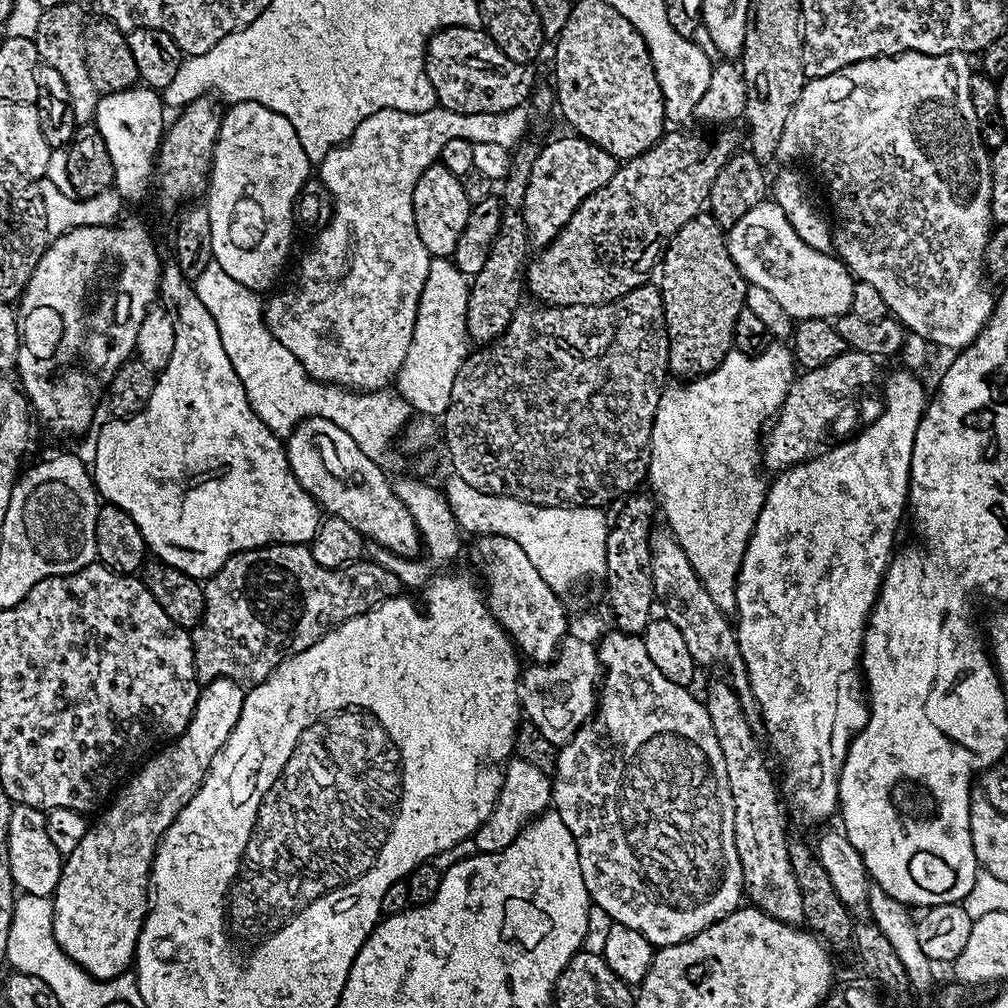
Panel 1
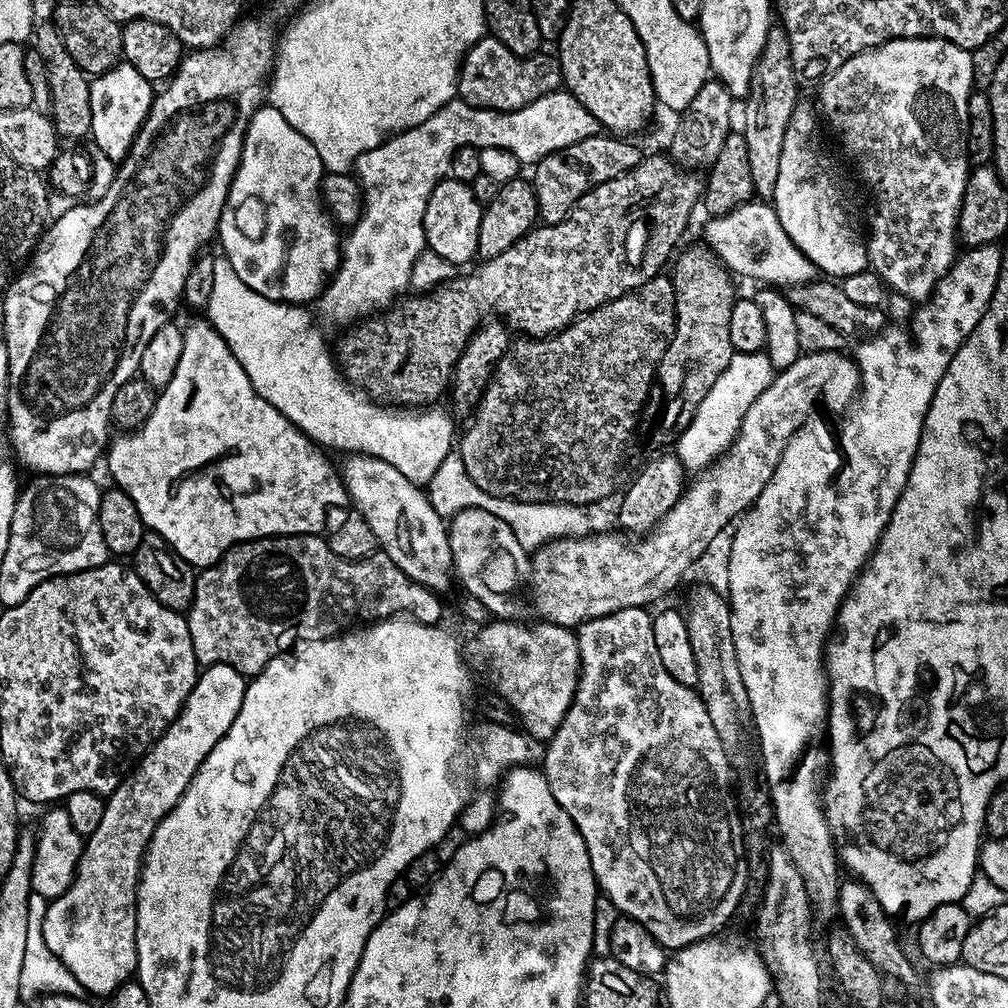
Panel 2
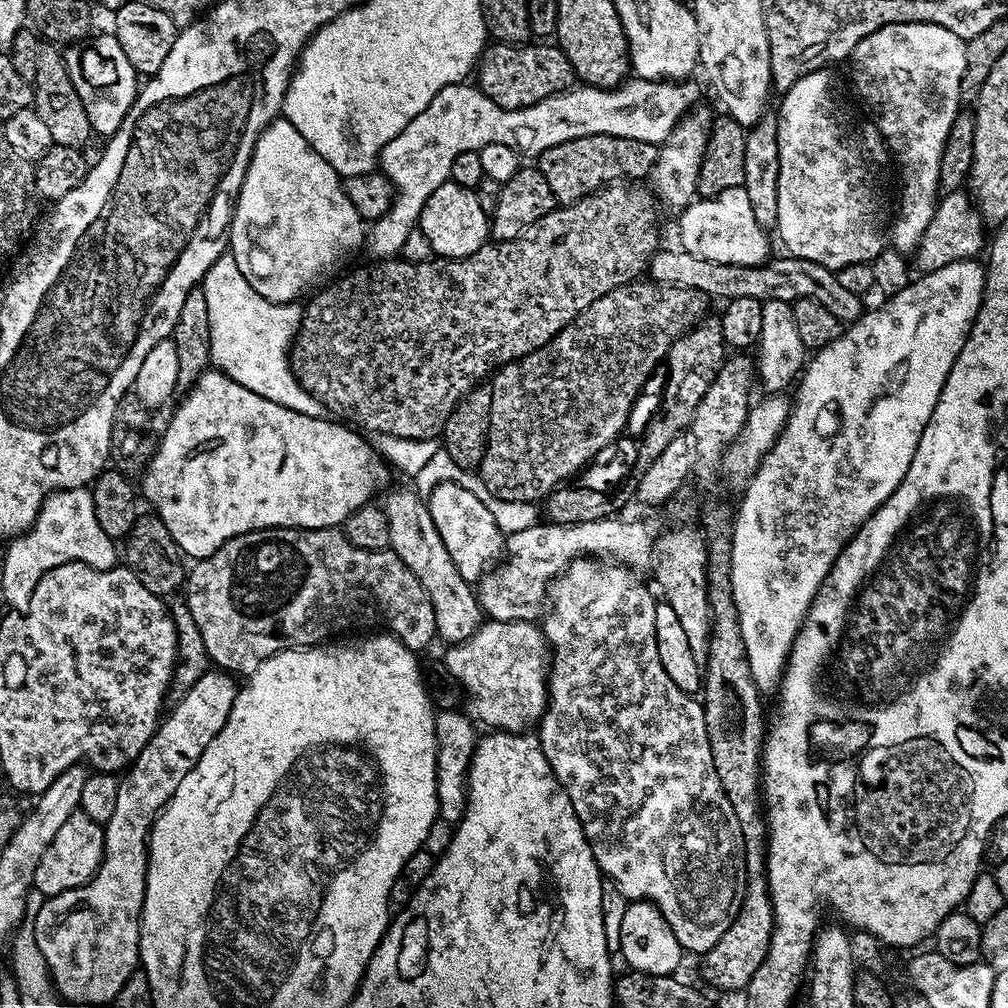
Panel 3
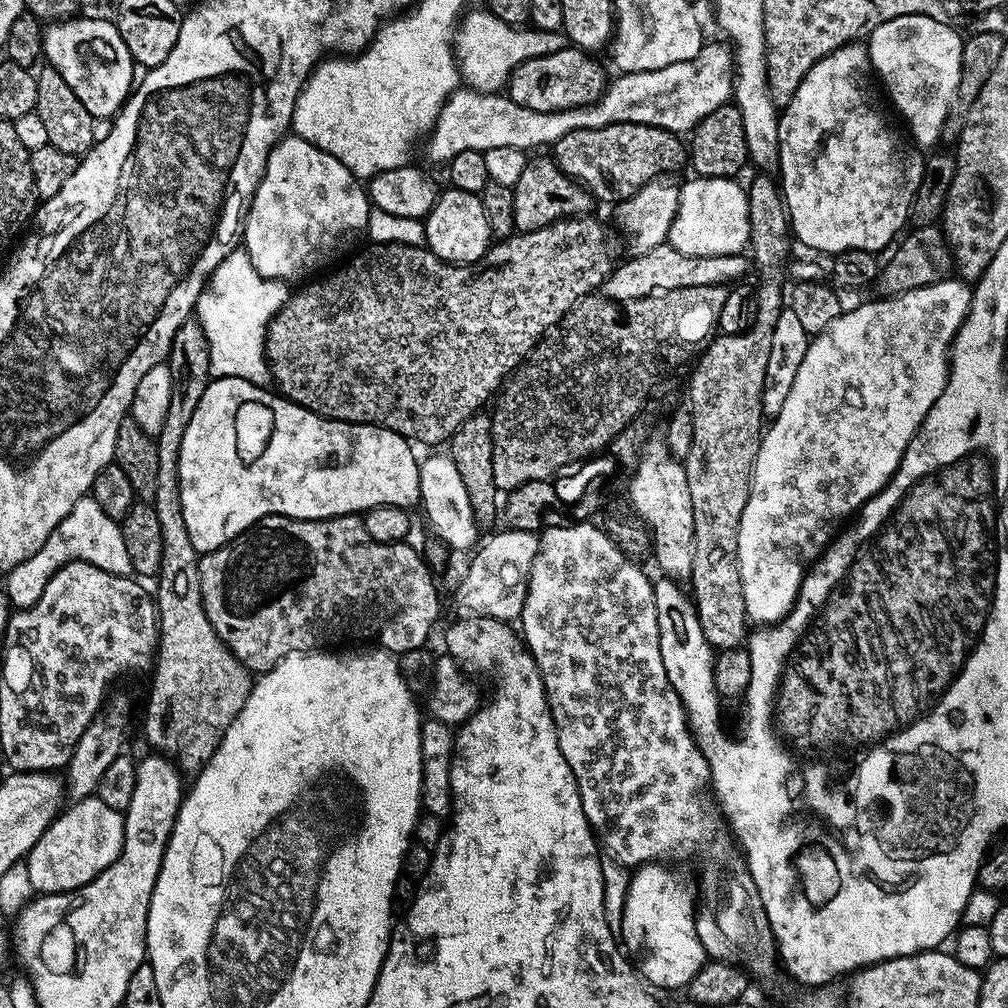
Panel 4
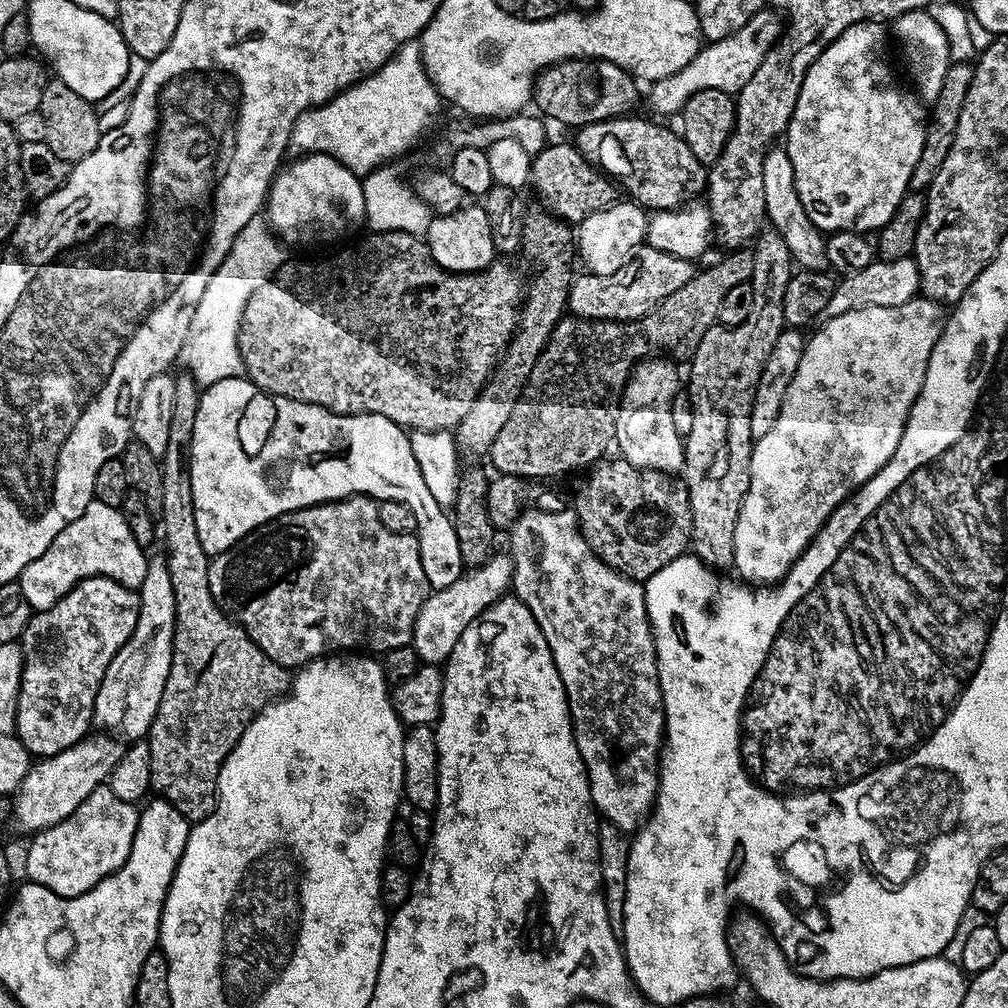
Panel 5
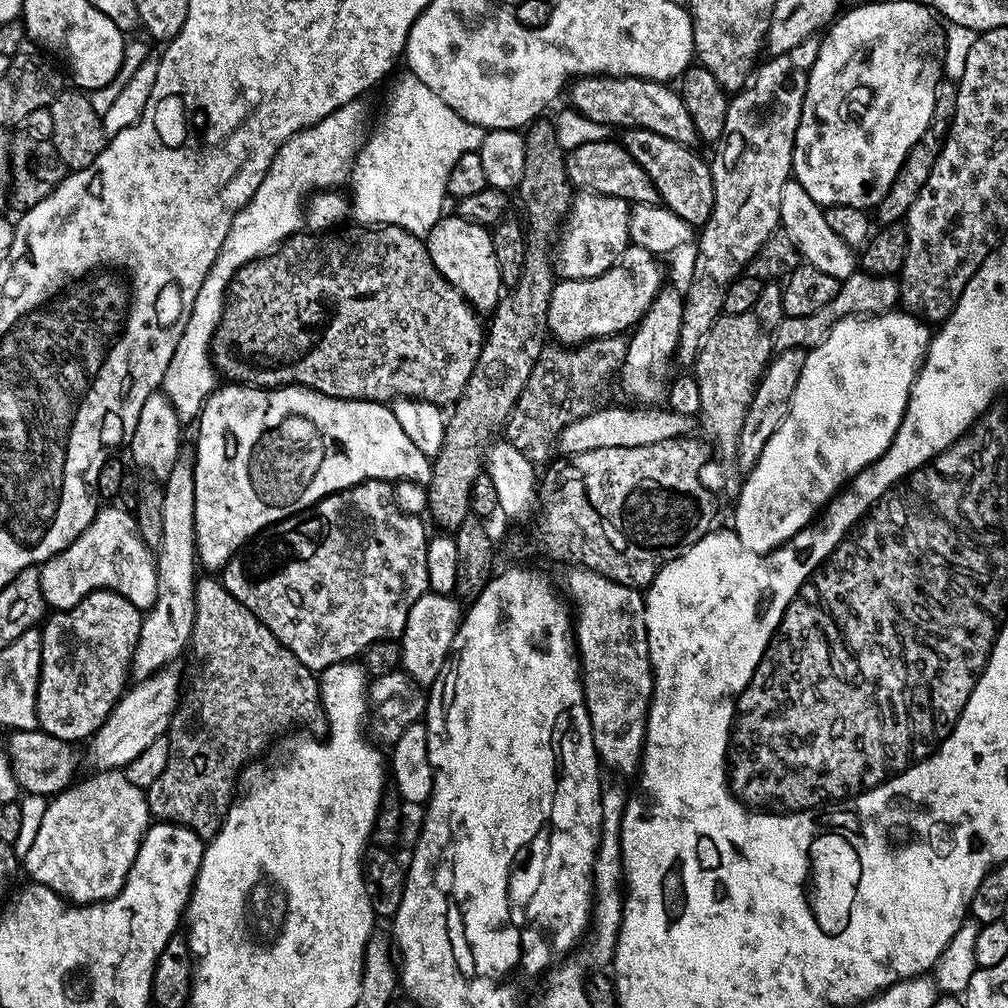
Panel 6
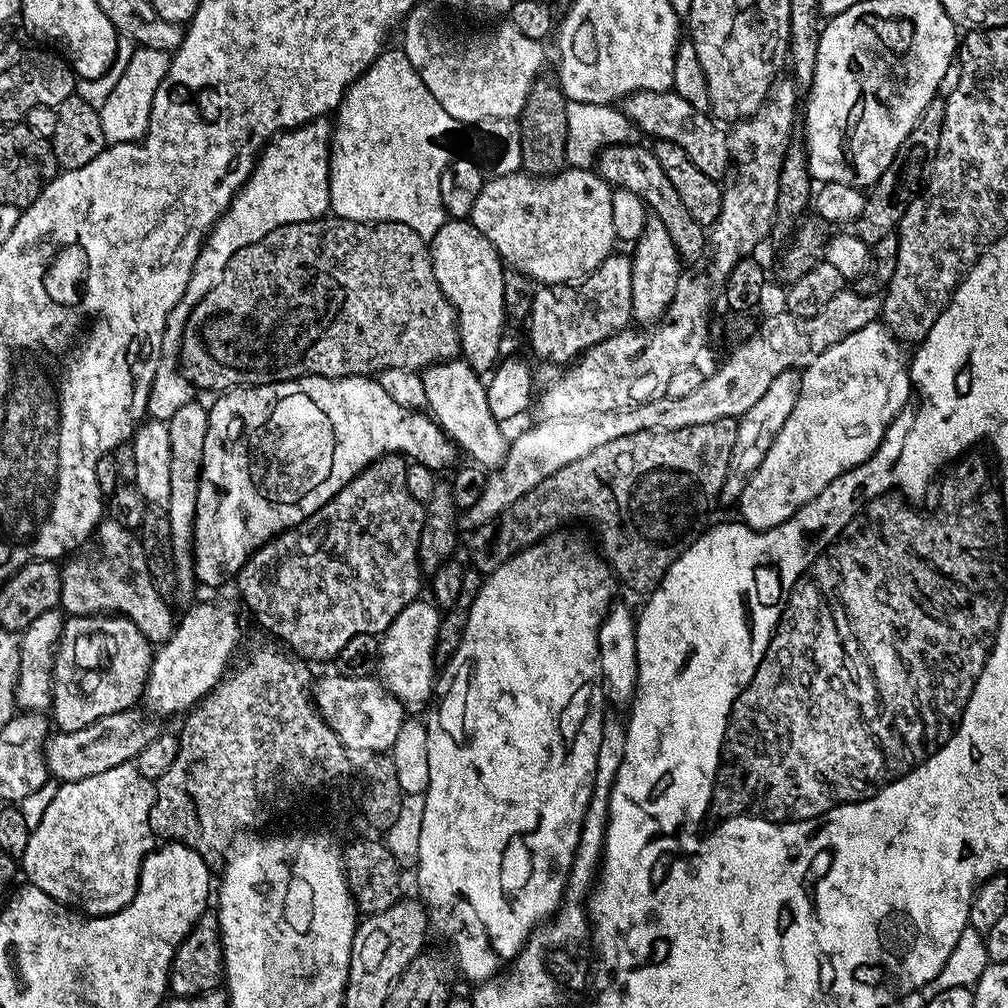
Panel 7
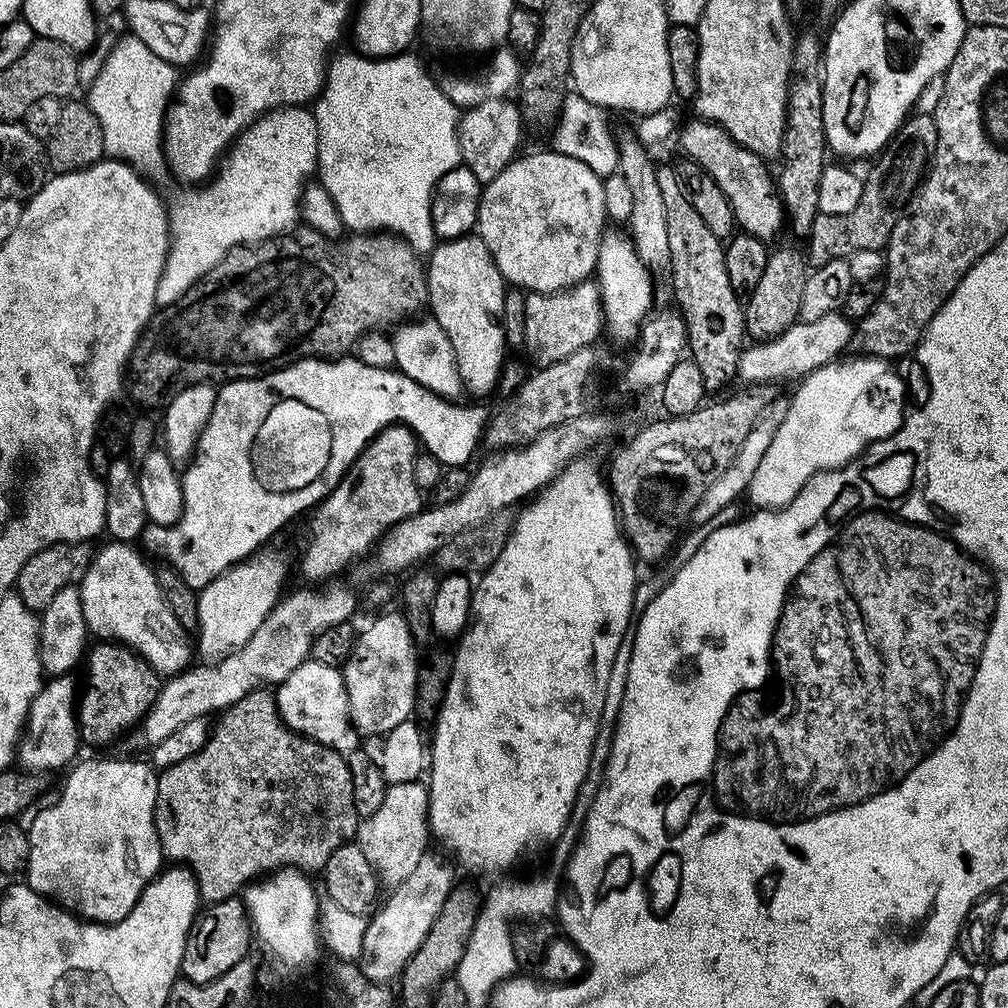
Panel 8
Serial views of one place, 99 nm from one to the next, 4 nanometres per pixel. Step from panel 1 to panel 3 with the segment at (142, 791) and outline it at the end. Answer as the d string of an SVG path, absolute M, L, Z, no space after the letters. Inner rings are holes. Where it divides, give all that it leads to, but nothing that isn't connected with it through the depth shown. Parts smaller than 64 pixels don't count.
M209 670L177 699L180 701L173 706L168 717L165 715L159 721L160 729L157 727L153 731L142 754L138 754L136 761L119 777L118 802L114 806L114 814L110 814L107 824L103 825L104 860L100 869L81 888L71 888L57 896L47 897L42 910L38 910L34 918L34 939L46 962L55 991L65 1001L111 1005L126 978L137 971L140 958L140 908L144 904L148 873L148 833L152 831L152 823L168 804L174 790L178 790L182 778L186 778L198 758L202 758L202 750L206 750L222 726L226 726L226 718L234 706L238 691L237 685L232 685L232 680L233 677L223 670Z

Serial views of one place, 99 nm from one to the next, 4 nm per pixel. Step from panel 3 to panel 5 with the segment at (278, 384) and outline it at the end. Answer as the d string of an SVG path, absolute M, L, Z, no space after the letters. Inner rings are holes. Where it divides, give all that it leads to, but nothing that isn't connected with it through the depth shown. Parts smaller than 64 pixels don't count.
M260 218L249 222L234 238L228 256L210 278L206 290L202 290L202 302L198 302L194 318L190 318L190 330L184 339L182 364L184 360L187 375L197 384L207 386L243 373L244 363L238 346L242 314L246 302L250 302L252 295L263 284L269 283L277 275L280 265L285 263L283 250L281 241Z

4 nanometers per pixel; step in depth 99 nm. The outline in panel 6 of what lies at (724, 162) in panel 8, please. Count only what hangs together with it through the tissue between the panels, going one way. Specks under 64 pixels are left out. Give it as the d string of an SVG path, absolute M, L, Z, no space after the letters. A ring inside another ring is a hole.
M584 76L571 83L569 94L573 109L609 128L620 126L622 130L651 130L654 134L689 146L697 141L696 127L679 93L663 81L640 79L637 76Z

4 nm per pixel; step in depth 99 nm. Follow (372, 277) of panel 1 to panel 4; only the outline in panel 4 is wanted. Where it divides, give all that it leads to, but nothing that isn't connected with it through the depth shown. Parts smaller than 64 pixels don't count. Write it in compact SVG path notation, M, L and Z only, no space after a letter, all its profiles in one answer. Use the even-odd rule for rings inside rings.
M708 42L697 56L686 62L674 62L670 66L662 66L662 70L617 75L617 80L613 79L607 85L596 103L559 112L539 113L538 110L516 105L507 95L474 92L467 86L461 87L449 96L435 126L427 133L428 156L434 163L444 166L454 158L454 154L462 154L462 150L484 153L494 146L540 150L543 144L556 144L558 138L574 130L605 128L611 124L645 124L677 134L691 133L696 123L706 118L706 114L714 114L718 106L733 99L734 56L725 48Z

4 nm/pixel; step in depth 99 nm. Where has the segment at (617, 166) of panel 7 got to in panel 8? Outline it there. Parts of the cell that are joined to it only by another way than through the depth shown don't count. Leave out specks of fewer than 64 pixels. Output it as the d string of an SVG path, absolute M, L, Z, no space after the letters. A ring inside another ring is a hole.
M671 163L660 164L656 169L656 181L658 190L662 194L662 203L666 205L666 230L668 231L668 245L672 255L670 273L672 272L672 288L676 291L675 307L684 317L684 325L688 334L687 351L694 362L698 362L698 370L730 370L720 380L710 380L706 372L702 372L702 382L709 393L719 393L722 390L722 382L730 378L730 374L736 374L740 353L746 347L746 329L744 326L744 304L741 297L730 290L730 277L726 275L726 258L724 257L725 245L706 226L694 206L690 206L686 198L684 184L678 182L678 174Z

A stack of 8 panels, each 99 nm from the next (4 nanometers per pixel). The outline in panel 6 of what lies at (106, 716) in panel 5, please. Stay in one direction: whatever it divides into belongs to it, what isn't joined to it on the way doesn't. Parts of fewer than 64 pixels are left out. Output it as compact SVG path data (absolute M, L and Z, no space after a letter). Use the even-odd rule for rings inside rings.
M182 454L170 470L170 478L163 481L162 542L155 549L156 601L143 613L138 642L132 655L131 675L142 681L155 672L167 669L171 660L186 652L192 639L196 613L196 527L194 526L194 464Z

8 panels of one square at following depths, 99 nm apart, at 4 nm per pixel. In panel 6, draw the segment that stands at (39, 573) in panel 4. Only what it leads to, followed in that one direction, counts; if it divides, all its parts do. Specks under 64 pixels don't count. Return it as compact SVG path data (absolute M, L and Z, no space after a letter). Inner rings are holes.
M101 507L90 522L90 526L82 530L80 537L67 544L57 556L51 556L45 564L39 565L39 570L44 602L52 610L76 608L84 596L101 590L122 594L122 598L126 598L141 610L151 608L152 603L156 601L156 561L153 553L137 534L136 517L129 509L127 512L124 508Z

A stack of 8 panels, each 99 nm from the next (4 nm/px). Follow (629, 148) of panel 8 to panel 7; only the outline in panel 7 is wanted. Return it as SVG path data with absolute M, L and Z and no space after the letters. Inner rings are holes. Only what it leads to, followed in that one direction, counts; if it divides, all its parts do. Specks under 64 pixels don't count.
M654 214L649 215L642 234L634 241L633 248L636 249L630 252L632 261L632 320L640 326L651 326L668 311L670 302L674 298L674 290L678 290L678 278L682 271L682 257L678 254L666 226L662 226L662 222Z

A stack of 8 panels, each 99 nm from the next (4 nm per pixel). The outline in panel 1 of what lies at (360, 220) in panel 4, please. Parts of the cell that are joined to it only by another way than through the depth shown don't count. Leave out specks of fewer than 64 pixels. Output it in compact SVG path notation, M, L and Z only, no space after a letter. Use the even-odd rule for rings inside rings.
M242 102L231 105L221 115L206 189L212 259L222 266L222 270L226 270L226 274L230 274L230 278L234 278L234 282L251 288L257 294L275 289L276 279L288 264L288 255L292 252L294 209L302 186L310 179L308 168L310 161L306 158L306 150L302 150L302 142L298 142L294 126L290 126L282 114L258 102Z

